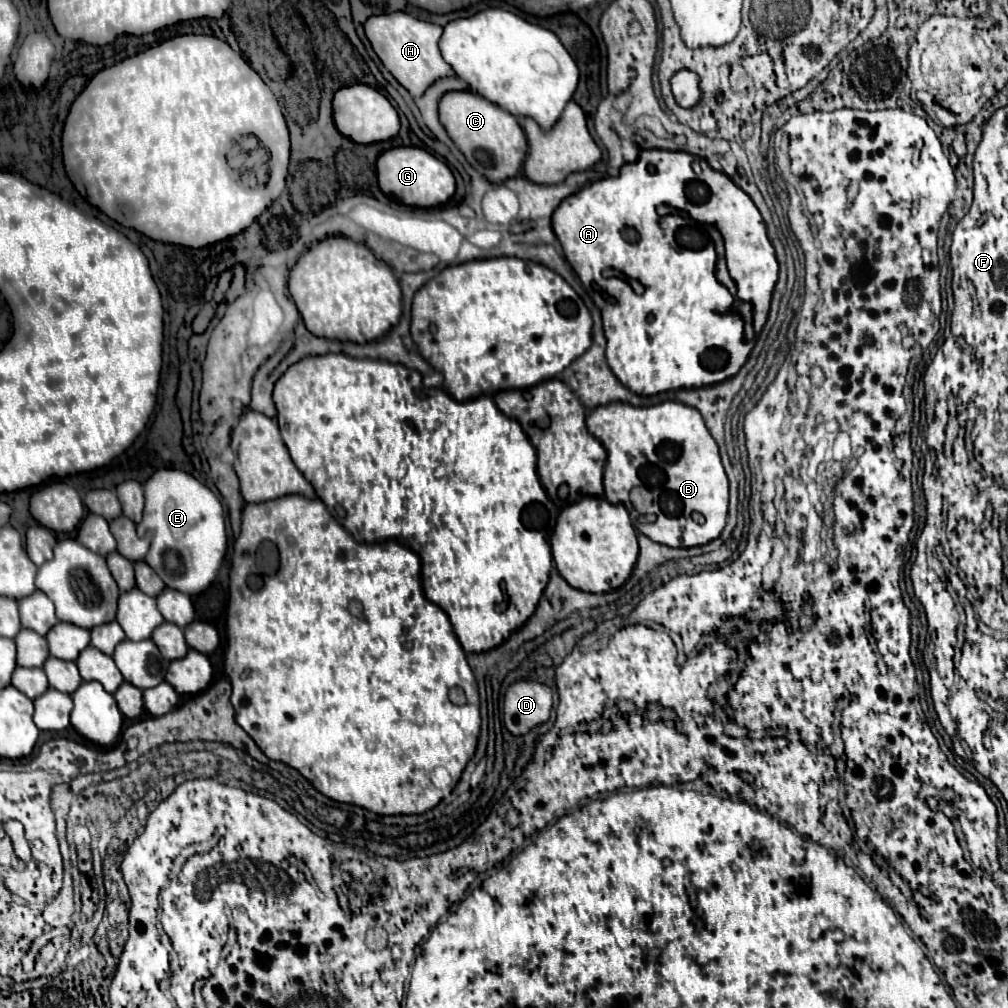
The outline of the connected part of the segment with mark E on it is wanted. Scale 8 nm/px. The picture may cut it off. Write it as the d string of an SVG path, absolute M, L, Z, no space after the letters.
M159 469L143 489L147 493L147 505L137 533L139 537L151 533L151 547L145 563L149 563L169 589L187 595L203 593L213 583L227 551L221 501L195 477L175 469Z

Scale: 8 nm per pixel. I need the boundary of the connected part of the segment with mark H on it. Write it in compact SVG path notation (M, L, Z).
M391 13L383 17L369 17L365 25L365 35L373 45L373 51L379 55L385 69L417 99L421 97L435 81L445 77L455 77L451 65L443 59L439 51L439 39L443 27L419 21L407 13Z

